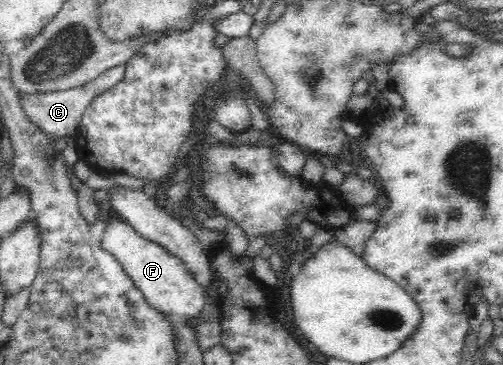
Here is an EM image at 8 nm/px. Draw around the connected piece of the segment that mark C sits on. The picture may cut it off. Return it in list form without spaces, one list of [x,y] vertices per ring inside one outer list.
[[[125,64],[106,70],[92,82],[82,87],[74,87],[65,91],[36,93],[34,96],[19,98],[22,109],[32,123],[40,127],[47,135],[55,139],[74,138],[77,134],[86,108],[102,91],[116,85],[125,76]]]

